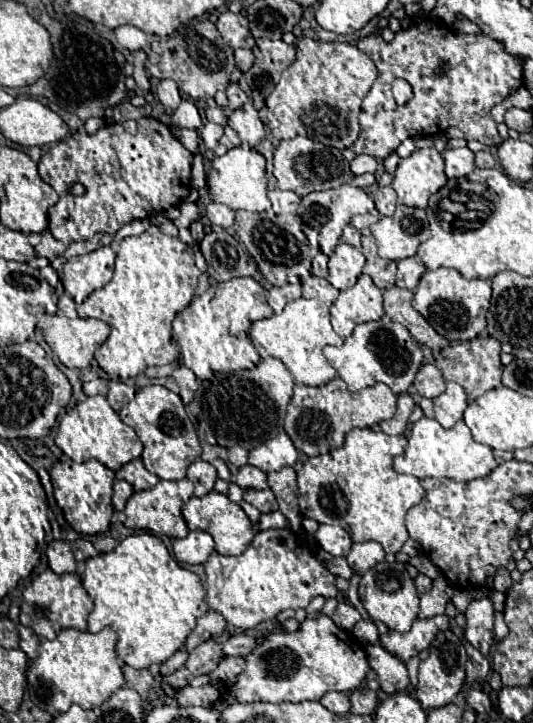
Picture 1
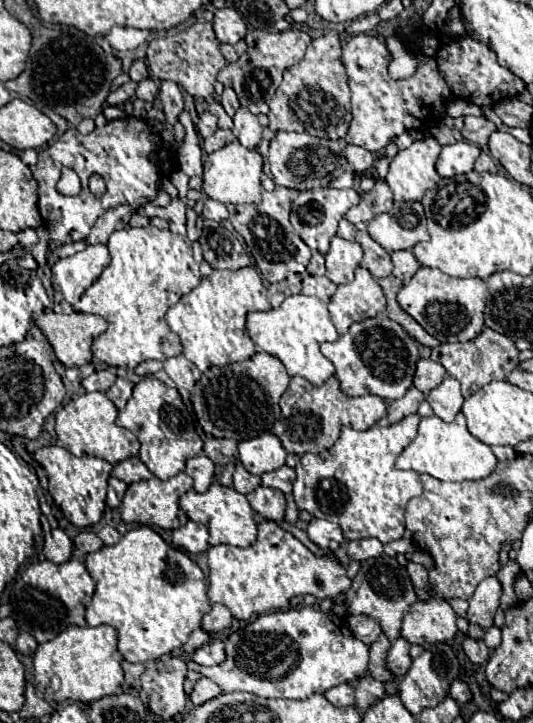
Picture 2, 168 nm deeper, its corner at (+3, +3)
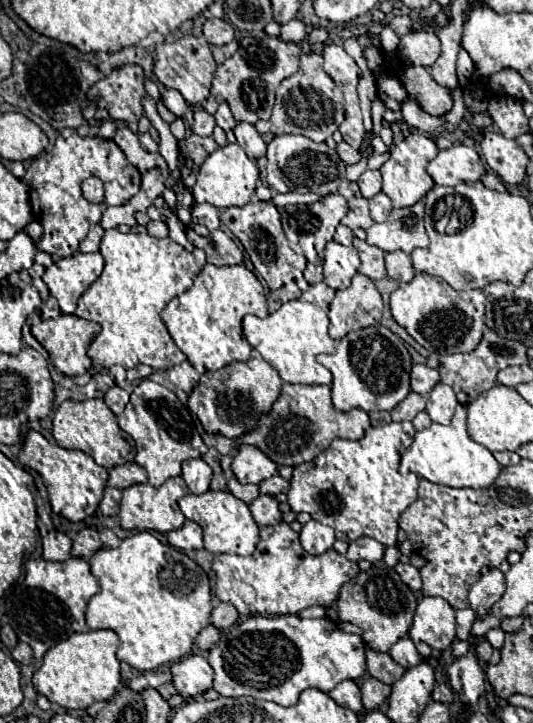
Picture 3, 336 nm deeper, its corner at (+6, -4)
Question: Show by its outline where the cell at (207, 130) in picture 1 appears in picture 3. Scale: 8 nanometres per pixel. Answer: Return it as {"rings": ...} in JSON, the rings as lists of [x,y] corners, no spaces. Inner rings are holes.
{"rings":[[[200,108],[194,112],[194,126],[192,126],[194,134],[198,134],[198,136],[212,136],[214,126],[216,126],[214,116],[210,116],[208,112],[204,112]]]}

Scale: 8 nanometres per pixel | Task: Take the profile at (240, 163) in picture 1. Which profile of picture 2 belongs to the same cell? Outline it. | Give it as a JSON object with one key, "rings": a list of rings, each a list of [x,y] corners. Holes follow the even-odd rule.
{"rings":[[[237,139],[225,145],[223,149],[215,151],[209,155],[209,161],[205,163],[205,173],[203,173],[203,185],[201,191],[217,199],[221,203],[259,203],[261,197],[261,171],[263,171],[263,159],[255,149],[245,149]]]}

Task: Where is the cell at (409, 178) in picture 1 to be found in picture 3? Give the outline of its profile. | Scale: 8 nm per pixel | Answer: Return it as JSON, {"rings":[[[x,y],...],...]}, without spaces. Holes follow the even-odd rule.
{"rings":[[[410,132],[400,144],[394,144],[390,150],[390,160],[382,164],[380,174],[382,174],[382,192],[392,200],[394,208],[404,208],[404,206],[414,206],[426,192],[434,186],[434,180],[428,176],[426,166],[428,160],[438,156],[438,146],[434,140],[426,134]]]}

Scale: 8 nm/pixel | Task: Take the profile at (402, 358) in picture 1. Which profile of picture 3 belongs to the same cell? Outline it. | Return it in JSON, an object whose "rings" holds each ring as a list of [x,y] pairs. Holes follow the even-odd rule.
{"rings":[[[382,324],[352,330],[336,342],[334,354],[320,354],[318,362],[334,374],[332,402],[334,408],[342,412],[348,412],[352,408],[362,408],[366,412],[392,410],[410,392],[412,358],[406,350],[404,340]]]}

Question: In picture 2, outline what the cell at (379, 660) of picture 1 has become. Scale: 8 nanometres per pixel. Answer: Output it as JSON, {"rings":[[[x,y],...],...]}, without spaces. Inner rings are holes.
{"rings":[[[399,637],[389,653],[387,653],[387,667],[397,675],[403,677],[407,673],[407,669],[411,667],[411,657],[409,657],[409,641],[405,637]]]}

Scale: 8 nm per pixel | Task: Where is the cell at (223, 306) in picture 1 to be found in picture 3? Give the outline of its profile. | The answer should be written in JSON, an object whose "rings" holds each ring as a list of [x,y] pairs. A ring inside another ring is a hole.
{"rings":[[[206,264],[196,276],[190,290],[176,296],[164,310],[162,322],[166,324],[176,346],[186,354],[188,362],[198,374],[206,370],[220,370],[232,362],[244,362],[250,358],[252,346],[242,334],[242,318],[254,314],[258,318],[268,316],[266,296],[262,284],[246,266],[216,268]]]}

